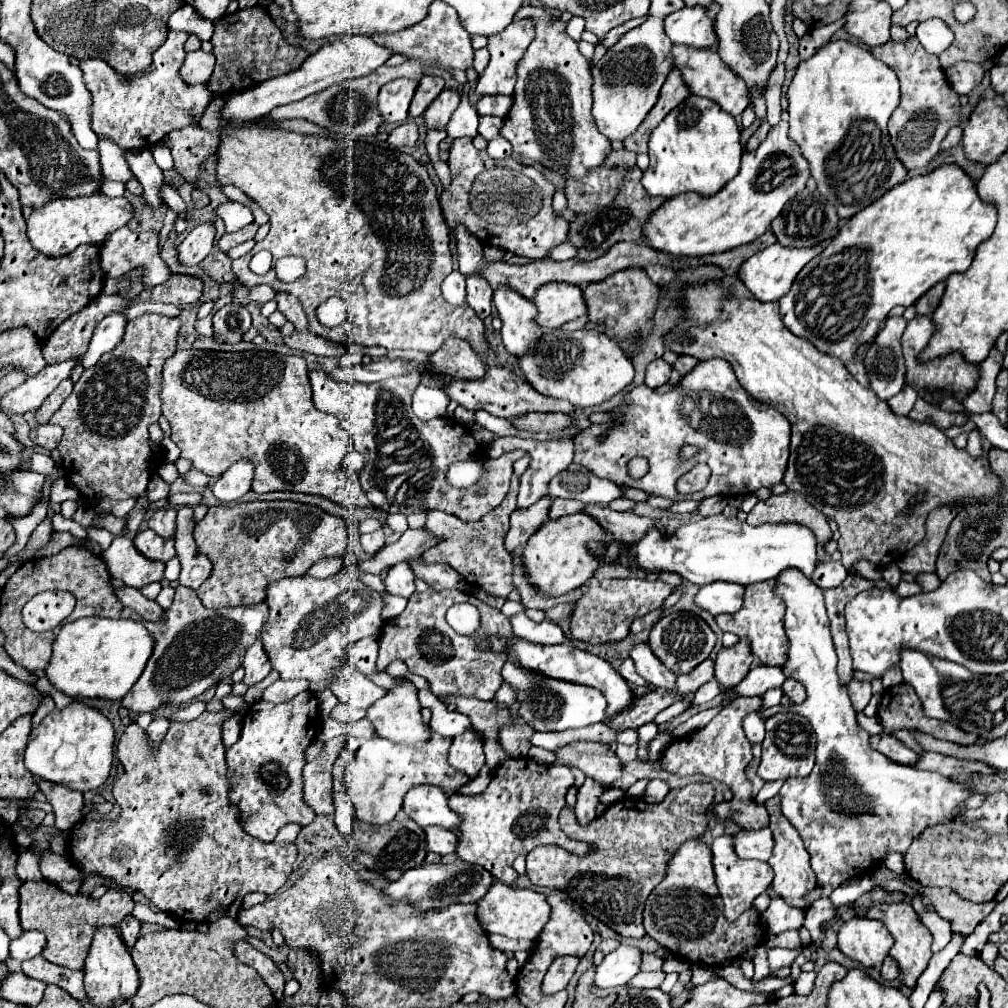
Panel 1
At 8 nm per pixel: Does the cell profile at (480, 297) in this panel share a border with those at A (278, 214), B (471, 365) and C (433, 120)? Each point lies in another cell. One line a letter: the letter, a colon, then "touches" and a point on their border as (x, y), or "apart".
A: touches (473, 311)
B: apart
C: apart

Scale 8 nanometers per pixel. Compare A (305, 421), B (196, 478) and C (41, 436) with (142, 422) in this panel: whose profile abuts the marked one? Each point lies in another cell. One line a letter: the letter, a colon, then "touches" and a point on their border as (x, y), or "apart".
A: touches (161, 382)
B: apart
C: touches (60, 428)

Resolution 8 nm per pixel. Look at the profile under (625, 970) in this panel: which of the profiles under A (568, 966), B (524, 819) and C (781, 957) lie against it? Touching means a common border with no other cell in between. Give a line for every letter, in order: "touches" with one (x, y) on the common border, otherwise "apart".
A: apart
B: apart
C: apart

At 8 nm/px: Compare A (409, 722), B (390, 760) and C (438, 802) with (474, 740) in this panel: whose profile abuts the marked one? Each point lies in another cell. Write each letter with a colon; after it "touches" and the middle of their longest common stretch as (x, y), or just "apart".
A: apart
B: touches (451, 766)
C: apart

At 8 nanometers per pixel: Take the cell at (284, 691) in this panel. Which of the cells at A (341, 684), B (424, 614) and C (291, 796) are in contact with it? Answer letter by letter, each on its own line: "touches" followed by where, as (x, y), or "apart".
A: apart
B: apart
C: touches (284, 701)

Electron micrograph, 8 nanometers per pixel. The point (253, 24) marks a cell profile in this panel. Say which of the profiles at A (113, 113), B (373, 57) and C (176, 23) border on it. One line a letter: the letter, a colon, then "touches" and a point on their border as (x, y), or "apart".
A: touches (208, 90)
B: touches (269, 78)
C: touches (213, 31)

